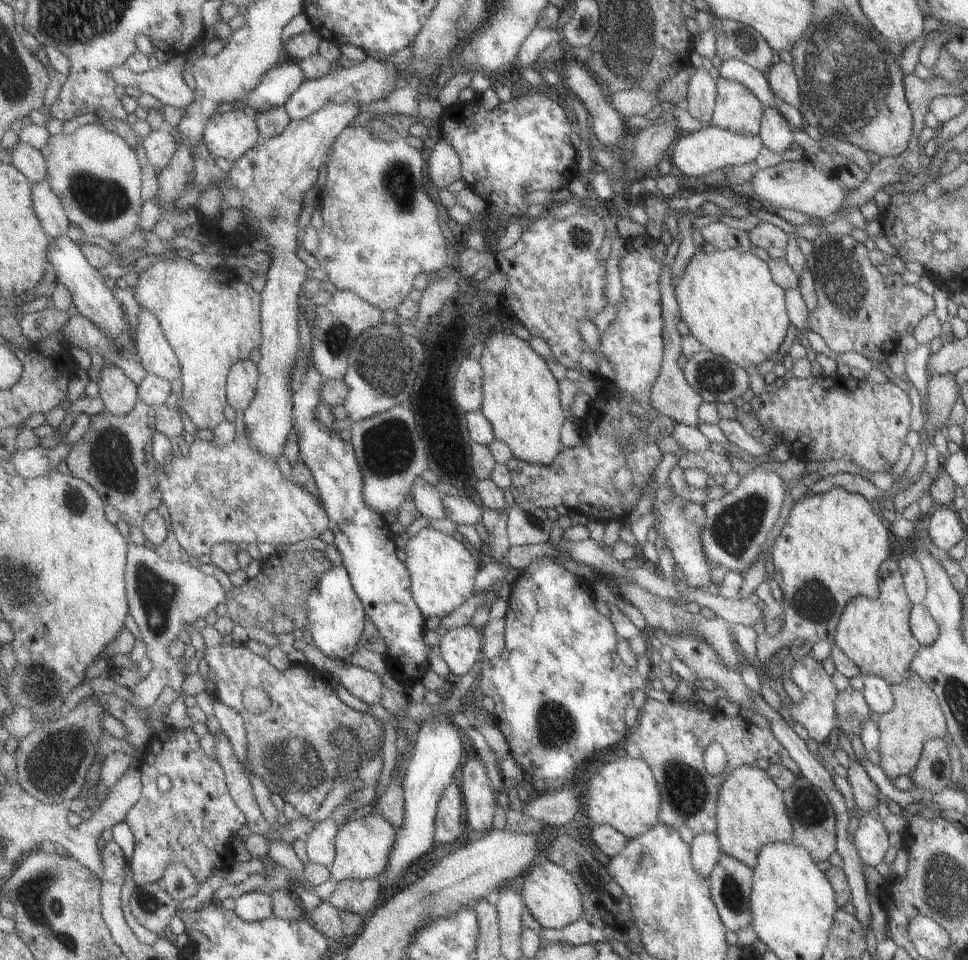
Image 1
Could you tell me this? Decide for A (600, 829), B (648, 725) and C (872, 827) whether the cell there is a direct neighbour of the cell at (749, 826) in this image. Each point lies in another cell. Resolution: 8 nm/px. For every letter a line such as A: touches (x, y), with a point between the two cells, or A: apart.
A: apart
B: touches (722, 785)
C: apart

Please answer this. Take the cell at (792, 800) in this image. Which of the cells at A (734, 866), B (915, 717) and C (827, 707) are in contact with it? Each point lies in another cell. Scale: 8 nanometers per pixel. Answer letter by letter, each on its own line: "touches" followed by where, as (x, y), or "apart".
A: apart
B: apart
C: apart

